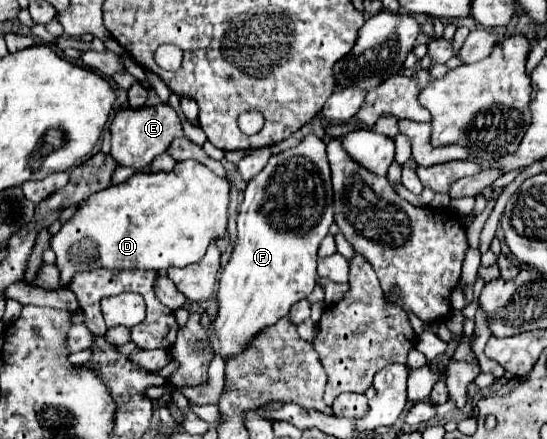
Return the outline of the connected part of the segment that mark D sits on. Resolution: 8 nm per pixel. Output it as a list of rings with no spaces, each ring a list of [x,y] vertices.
[[[181,161],[175,165],[173,171],[169,173],[153,173],[153,171],[139,171],[135,173],[133,177],[129,177],[127,181],[119,183],[119,185],[111,185],[103,191],[97,191],[93,195],[89,195],[73,213],[73,217],[69,221],[63,223],[61,231],[57,235],[53,235],[51,239],[51,249],[55,251],[57,255],[57,261],[55,265],[59,267],[61,271],[61,279],[63,283],[67,285],[77,273],[83,273],[83,271],[97,271],[97,269],[109,269],[109,271],[123,271],[123,269],[151,269],[151,271],[159,271],[159,269],[167,269],[169,265],[171,267],[185,267],[185,265],[191,265],[191,263],[197,263],[205,251],[207,251],[207,245],[211,239],[217,239],[225,233],[225,227],[227,227],[227,205],[229,205],[229,181],[227,179],[221,179],[217,177],[213,171],[209,171],[205,165],[197,163],[197,161]]]

